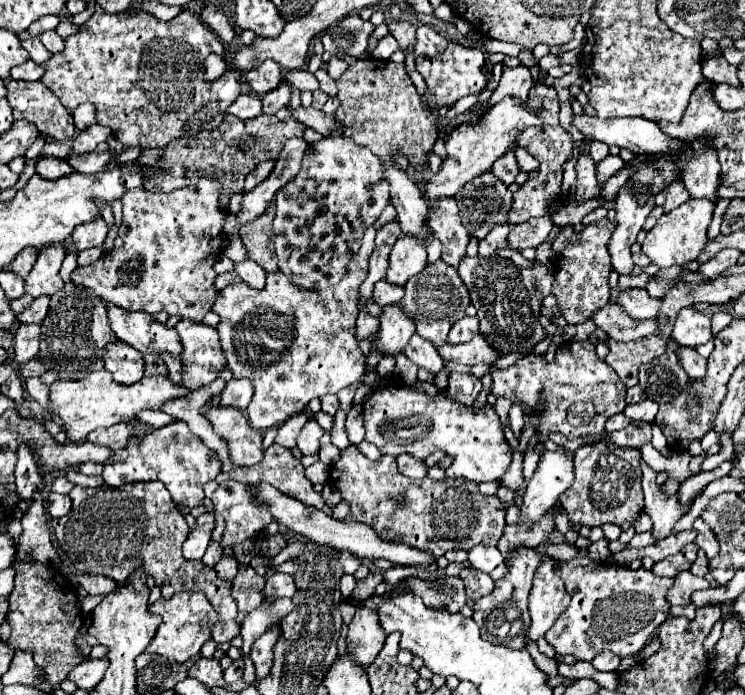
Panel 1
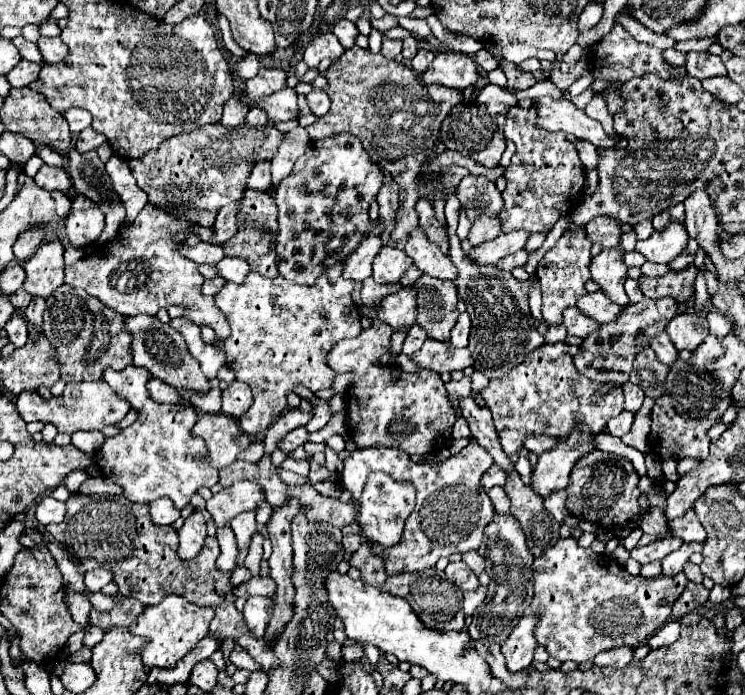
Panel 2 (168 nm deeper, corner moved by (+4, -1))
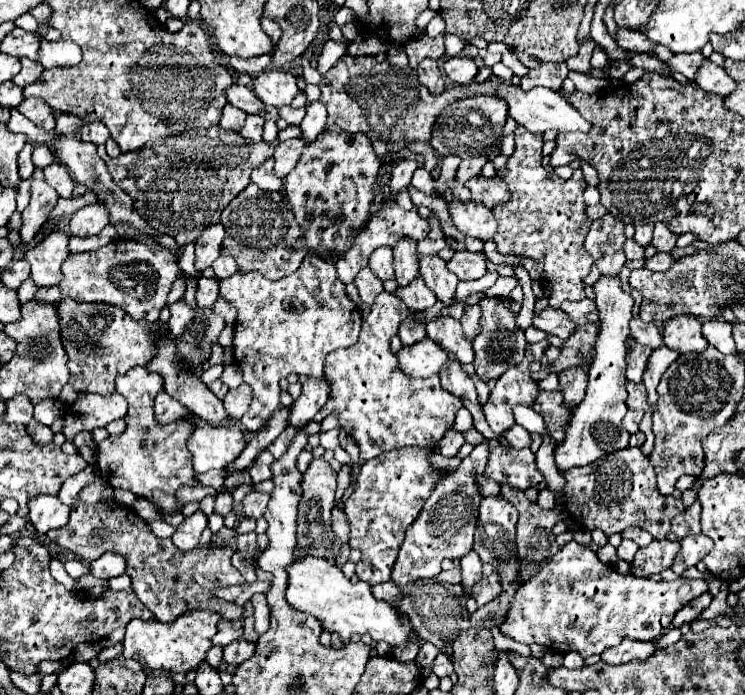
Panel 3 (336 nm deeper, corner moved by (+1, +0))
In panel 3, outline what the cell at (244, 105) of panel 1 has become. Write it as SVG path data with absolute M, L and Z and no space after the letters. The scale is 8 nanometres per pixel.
M228 104L222 108L222 120L220 120L220 126L226 128L226 130L234 130L238 132L244 124L244 118L246 118L246 112L238 110L238 108L230 108Z

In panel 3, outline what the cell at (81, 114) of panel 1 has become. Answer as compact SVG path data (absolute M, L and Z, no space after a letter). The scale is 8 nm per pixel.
M58 114L56 116L56 132L62 134L62 136L72 136L76 130L82 128L84 122L80 122L76 116L70 116L70 114Z

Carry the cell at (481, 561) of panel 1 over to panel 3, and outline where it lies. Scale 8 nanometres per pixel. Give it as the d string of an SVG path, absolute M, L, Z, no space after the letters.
M472 550L472 552L468 552L462 560L460 560L460 570L462 570L462 588L464 588L464 592L466 594L470 594L470 588L476 584L476 582L480 582L480 578L482 578L482 560L480 560L480 556Z

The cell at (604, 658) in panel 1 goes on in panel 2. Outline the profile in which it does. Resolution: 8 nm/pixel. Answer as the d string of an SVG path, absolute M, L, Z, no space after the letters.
M611 649L611 651L603 651L593 659L593 665L597 667L613 667L613 669L623 669L625 665L629 665L629 661L633 659L633 649Z

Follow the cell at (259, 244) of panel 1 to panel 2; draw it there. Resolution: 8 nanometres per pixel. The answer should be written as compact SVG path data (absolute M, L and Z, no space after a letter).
M245 191L245 199L241 201L241 219L239 219L239 231L235 237L231 237L223 251L225 255L231 257L243 257L251 271L261 273L263 277L277 277L277 267L275 267L275 229L277 229L277 205L269 193L263 191Z

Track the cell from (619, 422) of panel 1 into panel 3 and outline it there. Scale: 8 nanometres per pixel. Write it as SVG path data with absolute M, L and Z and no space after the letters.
M628 410L628 414L624 416L624 428L626 428L630 434L636 434L636 432L638 432L642 414L644 414L642 410Z

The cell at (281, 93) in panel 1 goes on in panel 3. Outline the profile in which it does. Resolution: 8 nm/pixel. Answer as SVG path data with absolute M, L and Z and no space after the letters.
M246 116L246 124L242 126L242 130L238 132L242 138L260 142L262 140L262 126L264 126L264 118L262 116Z

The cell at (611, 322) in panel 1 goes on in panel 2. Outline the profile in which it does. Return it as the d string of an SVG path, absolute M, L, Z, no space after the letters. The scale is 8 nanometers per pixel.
M567 307L563 311L563 323L565 323L569 335L575 335L575 337L587 337L601 327L599 321L595 321L593 317L587 317L577 307Z

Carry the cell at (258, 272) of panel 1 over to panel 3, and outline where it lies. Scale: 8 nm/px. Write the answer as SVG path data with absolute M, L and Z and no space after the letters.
M220 256L220 258L212 264L212 270L214 270L214 274L216 274L218 280L228 278L228 276L232 276L232 274L238 272L234 260L232 260L232 258L226 258L226 256Z

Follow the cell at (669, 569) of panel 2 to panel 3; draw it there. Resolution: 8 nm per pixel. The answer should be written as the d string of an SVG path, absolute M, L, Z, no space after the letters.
M704 534L698 536L686 536L680 542L680 552L674 556L674 566L672 570L676 574L682 574L686 568L696 566L710 550L712 550L712 540Z

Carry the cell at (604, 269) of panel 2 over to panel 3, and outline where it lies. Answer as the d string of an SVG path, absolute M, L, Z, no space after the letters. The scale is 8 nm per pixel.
M602 276L596 284L596 306L598 306L598 316L600 316L600 332L598 332L598 340L594 344L594 360L592 366L588 370L588 386L586 386L586 396L584 400L578 404L578 408L574 408L572 420L568 424L566 430L566 440L556 446L554 458L556 458L556 466L560 472L570 470L574 466L586 466L592 464L594 460L598 460L604 454L616 452L616 450L624 450L628 448L628 438L630 434L626 432L626 428L622 426L622 418L628 412L626 406L626 340L628 334L626 332L626 324L630 322L632 316L632 296L622 292L620 286L620 278L612 278L612 276Z

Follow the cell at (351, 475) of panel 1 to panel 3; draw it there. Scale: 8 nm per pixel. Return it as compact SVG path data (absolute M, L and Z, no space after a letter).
M488 442L474 446L474 452L462 460L460 468L454 472L446 472L444 478L438 482L418 520L406 530L406 538L400 546L398 560L392 570L392 580L396 586L404 588L416 580L430 580L440 572L440 562L444 558L456 560L472 550L476 512L482 500L482 494L476 486L476 476L484 472L488 454Z

